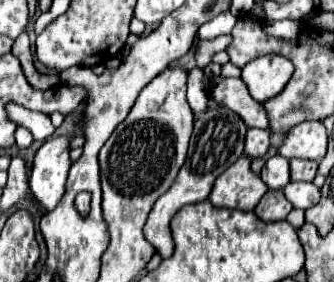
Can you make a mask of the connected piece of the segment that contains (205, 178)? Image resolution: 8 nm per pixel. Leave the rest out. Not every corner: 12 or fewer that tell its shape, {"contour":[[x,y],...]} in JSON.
{"contour":[[227,107],[195,121],[185,165],[143,229],[163,259],[169,221],[205,201],[217,175],[243,155],[247,125]]}

